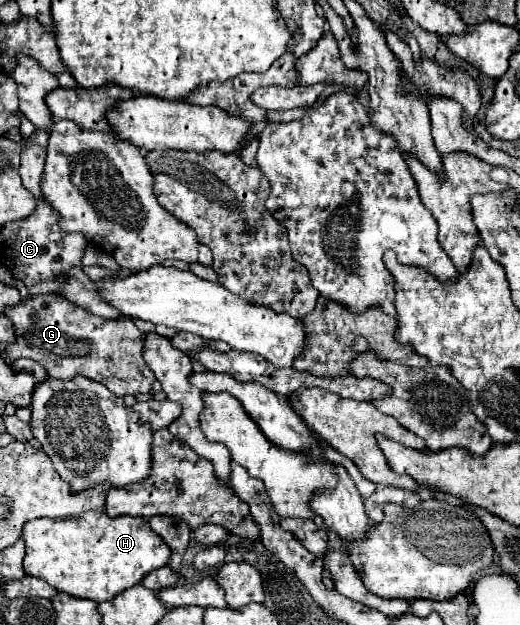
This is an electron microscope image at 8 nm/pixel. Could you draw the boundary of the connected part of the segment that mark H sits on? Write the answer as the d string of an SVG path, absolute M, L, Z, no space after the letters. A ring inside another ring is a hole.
M85 512L81 516L63 518L63 520L51 520L51 518L31 520L25 524L23 540L27 546L27 554L23 558L27 574L45 580L59 592L67 592L75 598L87 598L95 602L113 600L123 590L139 584L151 570L167 566L171 558L169 546L165 546L159 534L153 534L145 518L129 518L129 516L109 518L105 512Z

